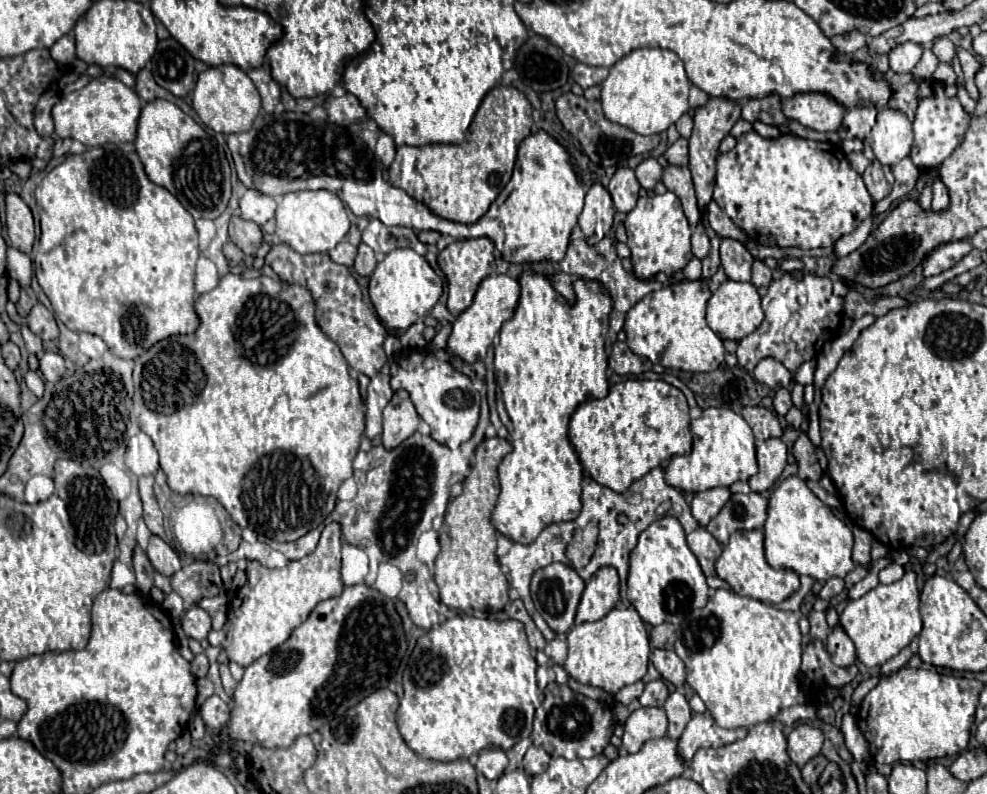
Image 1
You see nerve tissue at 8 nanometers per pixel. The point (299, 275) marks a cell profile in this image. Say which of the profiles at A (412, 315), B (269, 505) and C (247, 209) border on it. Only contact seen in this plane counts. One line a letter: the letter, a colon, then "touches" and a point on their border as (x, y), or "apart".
A: touches (378, 317)
B: touches (315, 319)
C: apart

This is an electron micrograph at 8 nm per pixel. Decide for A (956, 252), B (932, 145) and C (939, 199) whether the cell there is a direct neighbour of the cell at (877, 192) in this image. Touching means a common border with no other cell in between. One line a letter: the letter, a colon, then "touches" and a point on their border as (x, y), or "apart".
A: apart
B: apart
C: apart

